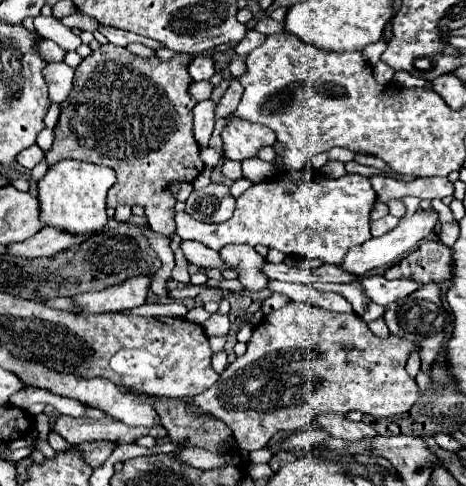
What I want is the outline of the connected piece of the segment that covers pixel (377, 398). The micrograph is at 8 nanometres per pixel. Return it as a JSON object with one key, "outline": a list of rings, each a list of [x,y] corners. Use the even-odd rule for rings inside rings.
{"outline":[[[289,301],[253,327],[247,353],[227,365],[219,381],[191,401],[207,415],[221,419],[233,431],[237,447],[251,453],[263,449],[277,431],[293,431],[295,427],[313,423],[323,411],[349,413],[357,409],[373,417],[395,417],[409,411],[417,401],[417,383],[405,371],[413,349],[417,349],[417,345],[399,341],[399,337],[393,335],[385,341],[375,337],[367,323],[355,313],[335,313],[313,303]]]}

